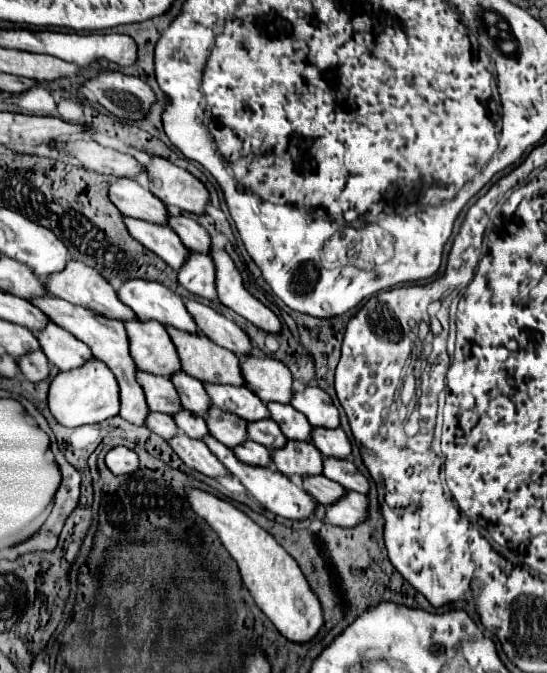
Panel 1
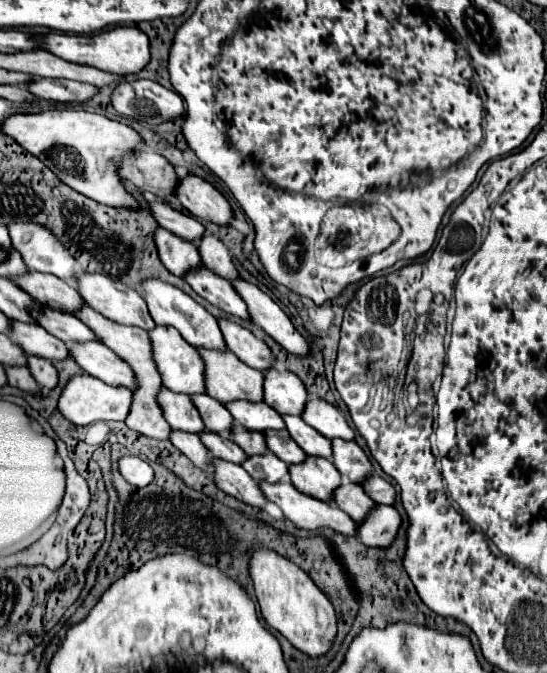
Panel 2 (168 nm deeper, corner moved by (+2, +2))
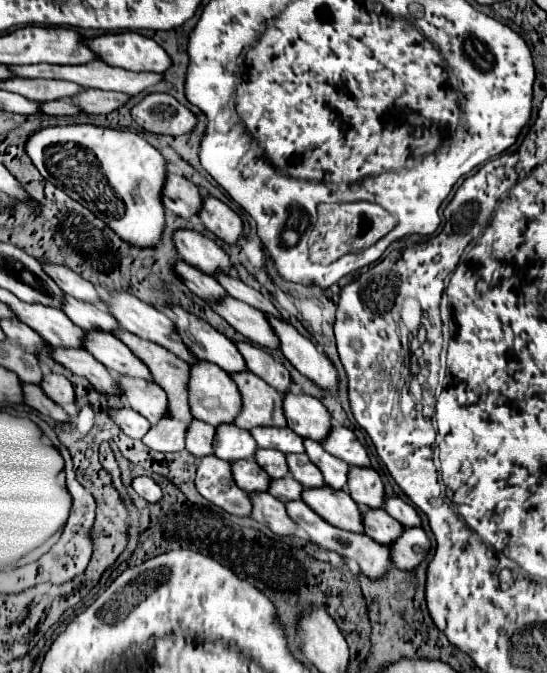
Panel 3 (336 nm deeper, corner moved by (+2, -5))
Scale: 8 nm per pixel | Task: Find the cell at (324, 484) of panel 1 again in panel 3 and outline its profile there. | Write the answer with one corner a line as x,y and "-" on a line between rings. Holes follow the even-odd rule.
383,508
367,510
363,514
363,526
365,534
379,544
389,544
393,542
393,538
397,538
397,534
401,534
401,524
391,518

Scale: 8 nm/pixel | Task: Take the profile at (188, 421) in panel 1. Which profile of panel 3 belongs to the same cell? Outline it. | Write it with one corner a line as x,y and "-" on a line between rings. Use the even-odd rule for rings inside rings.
253,458
231,462
231,474
235,484
245,492
253,492
253,490
265,492
271,480
269,474
265,474
265,470
261,470
261,466
257,466

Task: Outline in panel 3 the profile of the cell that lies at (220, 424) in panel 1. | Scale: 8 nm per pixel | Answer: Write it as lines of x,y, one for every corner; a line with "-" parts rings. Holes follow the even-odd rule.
259,448
255,452
255,462
271,476
271,478
283,478
289,474
287,470
287,462
285,462
285,454
281,454
279,450
263,450

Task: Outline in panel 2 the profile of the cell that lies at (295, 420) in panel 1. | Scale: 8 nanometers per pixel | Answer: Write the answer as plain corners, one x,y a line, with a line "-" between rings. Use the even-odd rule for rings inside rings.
285,415
285,423
287,423
287,431
293,435
293,439
299,443
299,447
313,457
323,457
323,459
331,459
331,441
325,439
323,435
317,435
317,431
313,431
313,427
309,427
301,417
293,417
293,415

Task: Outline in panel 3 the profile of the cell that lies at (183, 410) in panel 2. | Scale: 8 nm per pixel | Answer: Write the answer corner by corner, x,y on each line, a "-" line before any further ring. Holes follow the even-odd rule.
193,418
187,428
187,434
185,434
185,448
197,458
201,458
205,454
213,454
213,446
211,446
213,434
215,434
213,426
209,426
203,420

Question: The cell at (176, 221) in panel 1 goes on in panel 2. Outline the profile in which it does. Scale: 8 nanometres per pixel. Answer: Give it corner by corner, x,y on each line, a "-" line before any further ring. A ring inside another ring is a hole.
205,233
203,239
199,241
199,253
201,253
201,259
205,263
205,267
209,267
213,273
233,281
233,279
239,279
239,273
231,261
231,255
227,251
227,247
211,233

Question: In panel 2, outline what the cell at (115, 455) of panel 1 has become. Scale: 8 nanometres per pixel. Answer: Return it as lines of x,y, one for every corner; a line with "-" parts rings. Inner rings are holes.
123,457
119,461
119,471
135,487
145,487
153,481
151,465
139,457

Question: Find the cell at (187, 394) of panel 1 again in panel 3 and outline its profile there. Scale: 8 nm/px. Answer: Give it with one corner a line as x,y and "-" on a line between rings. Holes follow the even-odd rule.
235,424
217,426
215,440
213,440
213,452
219,458
233,462
233,460
253,456
255,450
257,450
257,444
247,430
241,430

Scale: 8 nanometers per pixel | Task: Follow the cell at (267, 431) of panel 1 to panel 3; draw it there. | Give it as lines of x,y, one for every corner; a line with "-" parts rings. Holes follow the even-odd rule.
287,454
287,466
291,476
301,482
305,488
313,488
313,486
323,486
323,478
321,472
317,470
317,466
313,462
309,462
309,458
303,454

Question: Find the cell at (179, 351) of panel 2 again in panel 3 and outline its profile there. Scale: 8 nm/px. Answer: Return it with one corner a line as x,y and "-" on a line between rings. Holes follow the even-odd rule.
195,360
189,364
189,408
195,418
209,422
211,426
219,426
221,422
233,422
237,410
241,410
241,394
233,384
231,376
207,360

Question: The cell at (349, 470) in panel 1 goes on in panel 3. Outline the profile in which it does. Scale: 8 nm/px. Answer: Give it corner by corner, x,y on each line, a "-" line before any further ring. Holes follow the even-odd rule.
397,496
385,498
383,510
385,510
391,518
395,518
397,522
401,522
403,526
421,526
421,518
419,518
419,514
415,512
415,508
411,508
407,502
403,502
403,500
397,498

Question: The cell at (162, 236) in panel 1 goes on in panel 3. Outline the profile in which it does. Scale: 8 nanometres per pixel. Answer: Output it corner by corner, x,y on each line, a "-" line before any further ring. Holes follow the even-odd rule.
177,260
173,264
173,268
179,274
179,278
185,282
185,286
193,294
197,294
199,298
205,300
205,298
221,298
221,296
225,296
221,284
215,280
215,276
205,274
199,268
195,268
195,266
191,266
191,264
183,262
183,260

